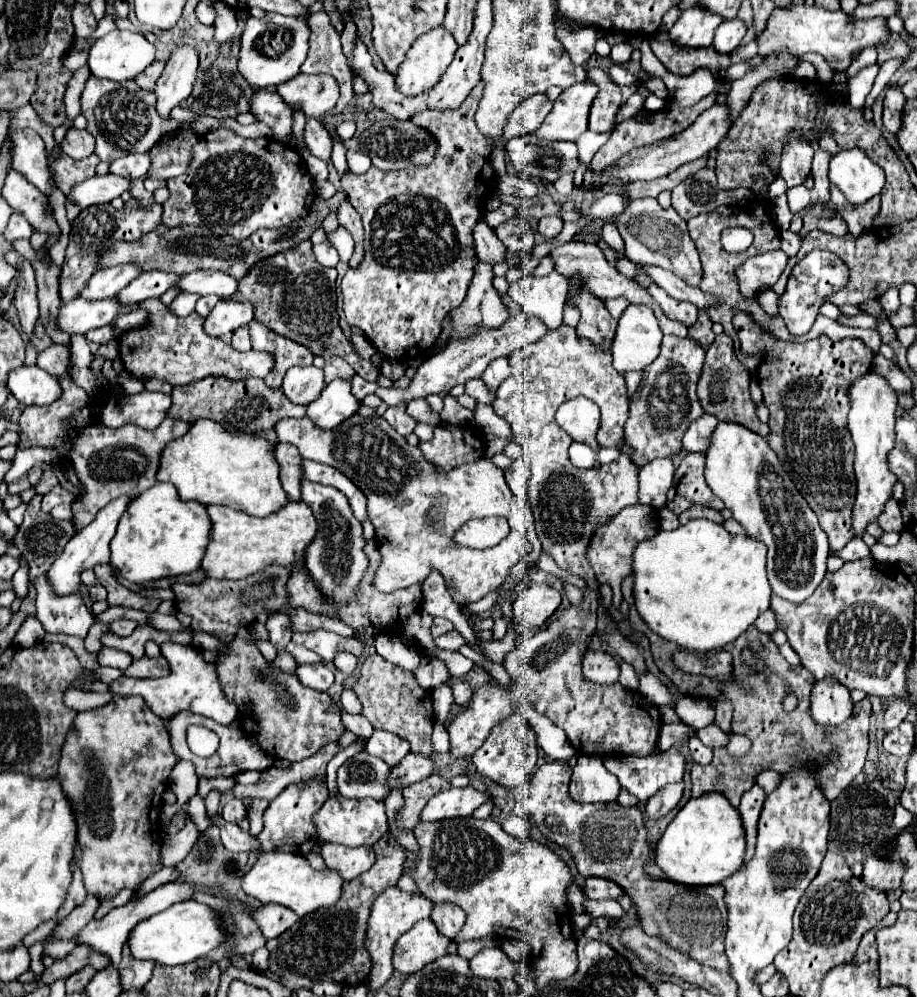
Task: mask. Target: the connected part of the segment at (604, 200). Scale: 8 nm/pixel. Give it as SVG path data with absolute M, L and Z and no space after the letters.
M604 194L586 210L586 214L602 220L612 220L612 216L620 214L622 210L624 210L624 198L620 198L620 194Z

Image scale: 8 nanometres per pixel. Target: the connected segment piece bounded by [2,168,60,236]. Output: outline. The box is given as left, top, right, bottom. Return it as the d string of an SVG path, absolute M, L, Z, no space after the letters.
M12 168L8 170L2 196L8 200L8 204L14 210L22 210L22 214L26 214L34 230L46 232L50 236L60 234L56 220L50 218L50 214L46 214L46 210L50 210L50 206L46 206L48 198L34 184L30 184L20 172Z

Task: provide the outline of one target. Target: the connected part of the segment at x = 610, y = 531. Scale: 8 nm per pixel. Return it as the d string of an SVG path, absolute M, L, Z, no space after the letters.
M636 503L620 510L612 516L610 522L598 526L590 538L590 546L586 550L586 558L596 572L596 578L600 584L608 584L614 592L614 608L620 608L622 602L622 580L630 574L630 554L634 550L634 544L640 540L652 538L660 530L658 510L651 506Z

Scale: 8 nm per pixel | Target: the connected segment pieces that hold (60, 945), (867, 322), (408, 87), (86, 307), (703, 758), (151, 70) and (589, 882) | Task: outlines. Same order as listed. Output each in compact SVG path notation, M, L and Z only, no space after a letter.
M46 942L44 944L44 952L46 954L50 954L50 956L54 956L54 958L64 958L66 954L70 954L74 950L74 942Z
M866 314L846 316L846 320L844 320L844 316L842 316L842 318L836 318L836 320L838 320L838 324L842 324L842 326L850 326L850 328L876 328L876 324L878 324L876 318L866 316Z
M438 26L438 28L434 28L434 30L426 32L426 34L422 34L412 44L412 48L406 52L404 62L400 64L398 72L394 74L398 92L402 92L404 96L418 96L418 94L430 92L440 82L440 78L446 72L446 68L450 66L456 48L458 46L456 46L454 38L450 38L450 34L446 34L446 30L442 30L442 26Z
M76 298L60 308L56 328L66 334L86 334L88 330L112 324L118 312L118 302L106 298L102 302L82 302Z
M696 736L688 742L688 746L690 746L692 758L694 758L698 764L710 764L710 762L712 762L712 748L704 746Z
M154 60L142 74L138 74L138 78L134 78L134 82L142 88L142 90L154 90L156 80L160 78L164 70L164 62L162 60Z
M586 878L586 886L582 888L584 898L596 898L596 900L606 900L606 898L618 898L624 894L624 890L620 886L616 886L614 882L606 880L606 878Z

